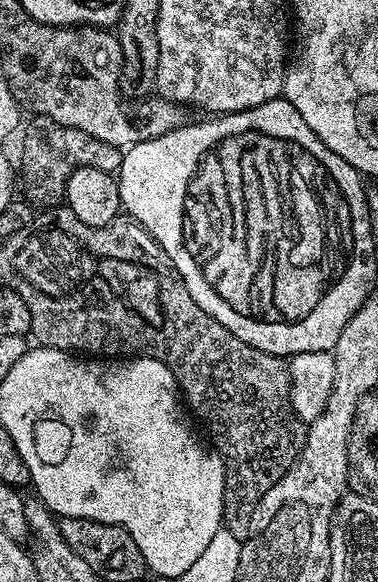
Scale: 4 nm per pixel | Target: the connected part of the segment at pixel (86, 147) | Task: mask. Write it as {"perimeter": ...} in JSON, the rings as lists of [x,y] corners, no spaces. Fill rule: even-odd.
{"perimeter":[[[35,116],[33,120],[22,137],[20,181],[21,184],[22,181],[26,184],[25,196],[35,206],[57,206],[66,196],[66,183],[72,171],[80,167],[96,167],[105,173],[117,174],[118,168],[122,166],[123,150],[112,143],[104,143],[85,131],[76,131],[76,127],[64,127],[64,123],[56,123],[47,117]]]}

